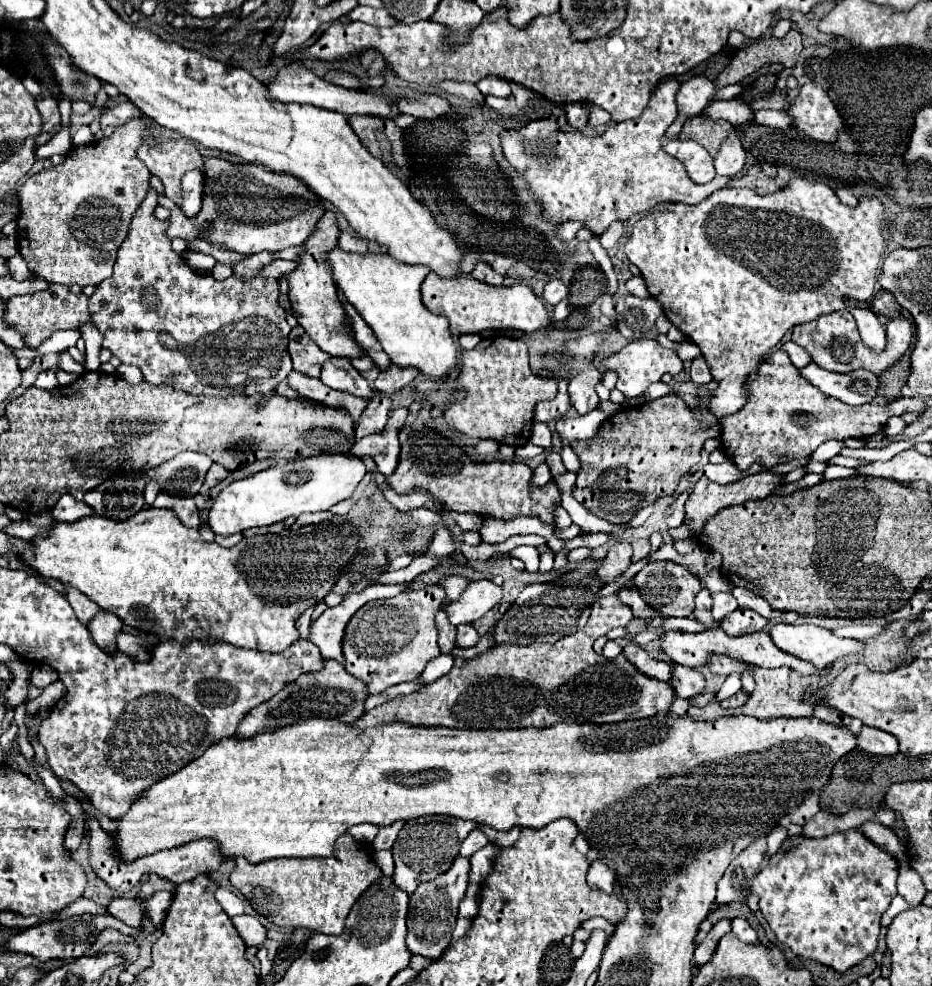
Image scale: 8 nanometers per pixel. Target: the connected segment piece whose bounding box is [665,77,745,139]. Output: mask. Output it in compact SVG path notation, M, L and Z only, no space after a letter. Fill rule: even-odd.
M691 77L689 81L685 81L675 97L675 103L677 103L677 113L679 117L673 121L673 125L666 131L666 136L669 139L677 137L681 133L681 127L683 123L689 119L689 117L695 117L699 115L707 103L711 99L735 99L737 95L741 95L745 91L745 87L741 83L737 85L729 85L729 87L723 87L723 89L715 89L715 85L707 79L707 77Z

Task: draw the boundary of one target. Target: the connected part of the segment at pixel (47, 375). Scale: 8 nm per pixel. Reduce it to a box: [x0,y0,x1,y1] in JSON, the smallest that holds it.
[35,371,59,391]

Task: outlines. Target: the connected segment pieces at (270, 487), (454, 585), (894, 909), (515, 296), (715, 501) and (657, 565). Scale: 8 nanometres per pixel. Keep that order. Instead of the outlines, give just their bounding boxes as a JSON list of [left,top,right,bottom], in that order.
[[209,455,367,537],[439,575,469,603],[881,897,909,927],[421,271,549,337],[685,471,785,537],[635,561,701,617]]

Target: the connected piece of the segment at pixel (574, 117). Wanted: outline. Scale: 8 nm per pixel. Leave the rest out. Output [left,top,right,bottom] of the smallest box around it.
[567,103,587,131]

